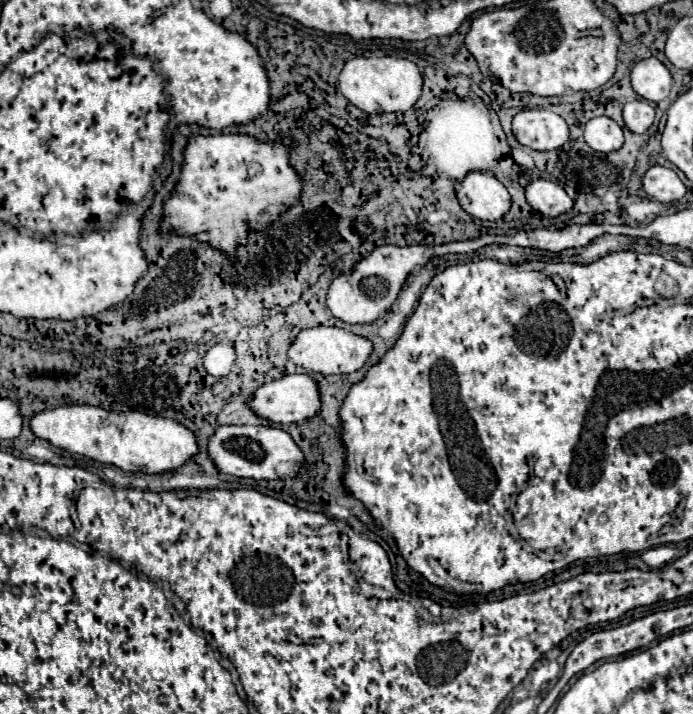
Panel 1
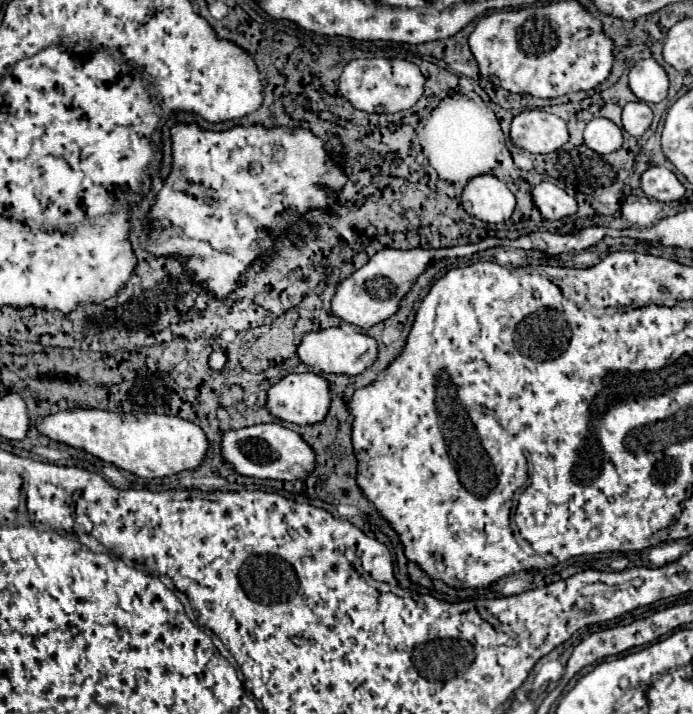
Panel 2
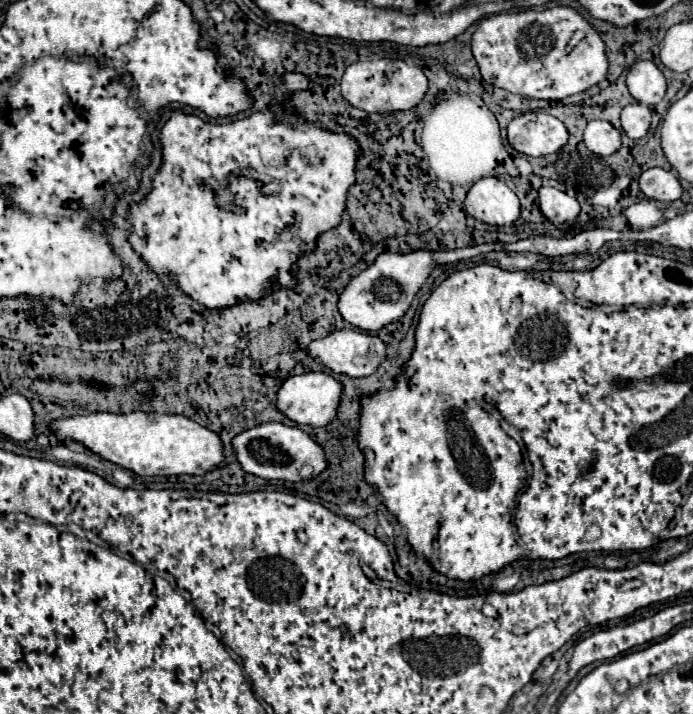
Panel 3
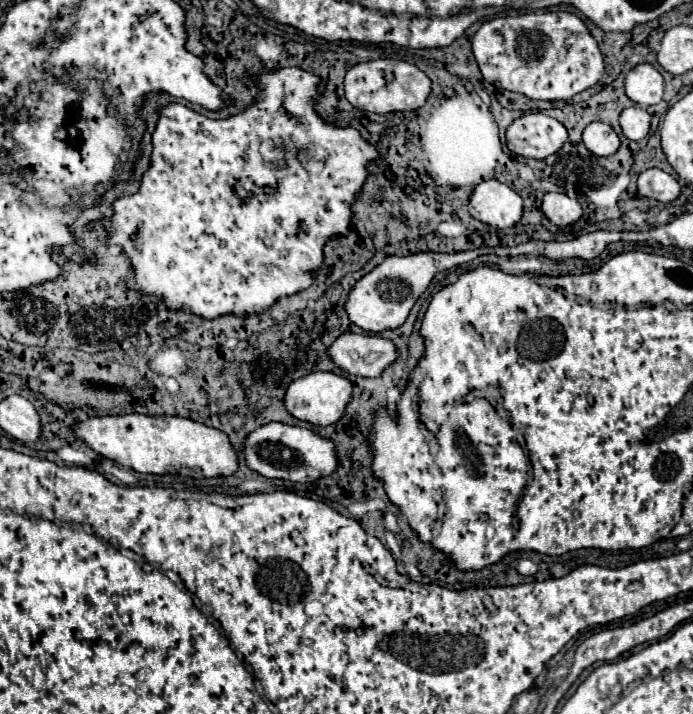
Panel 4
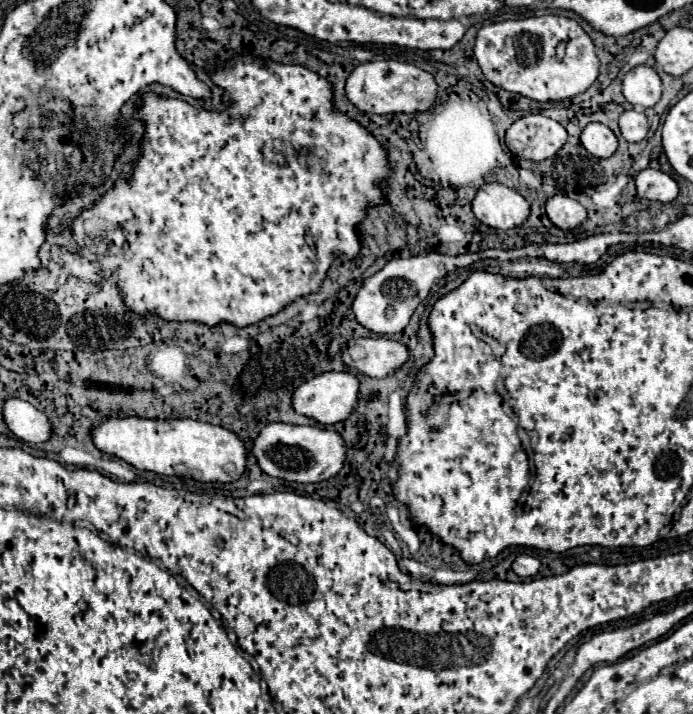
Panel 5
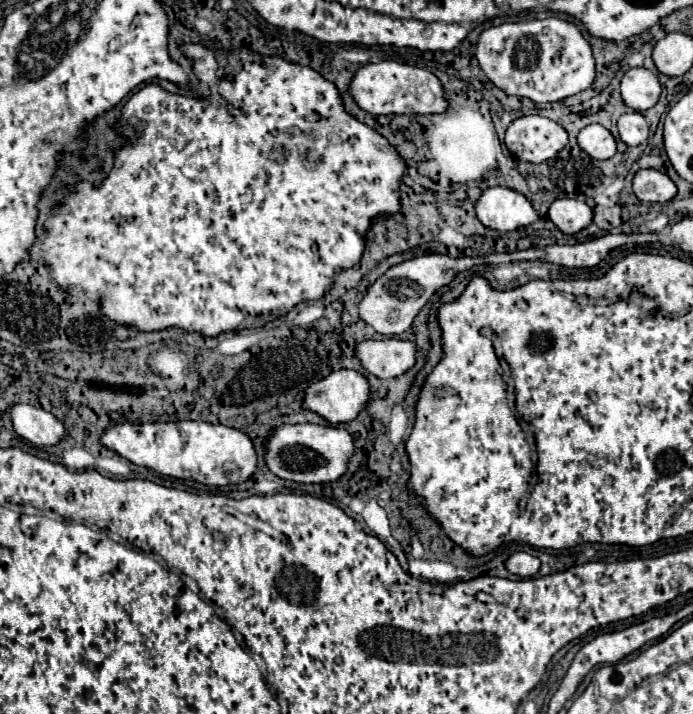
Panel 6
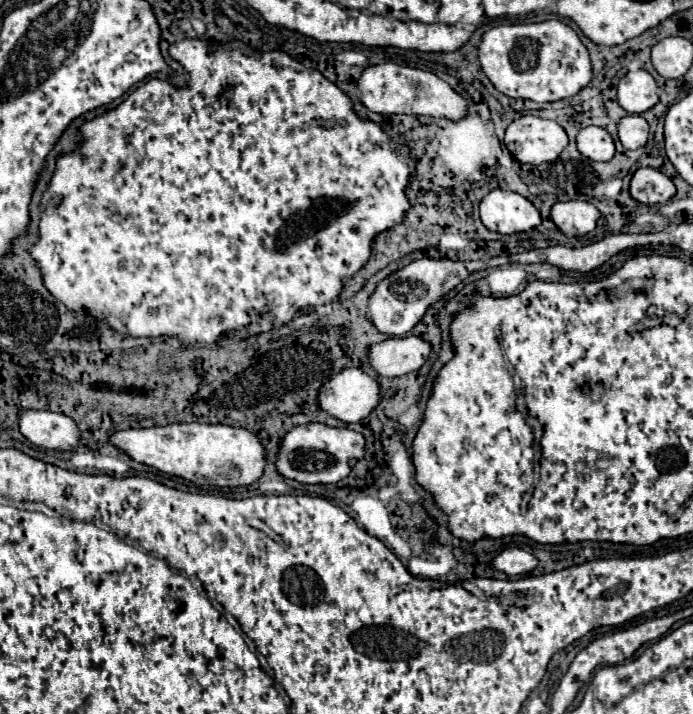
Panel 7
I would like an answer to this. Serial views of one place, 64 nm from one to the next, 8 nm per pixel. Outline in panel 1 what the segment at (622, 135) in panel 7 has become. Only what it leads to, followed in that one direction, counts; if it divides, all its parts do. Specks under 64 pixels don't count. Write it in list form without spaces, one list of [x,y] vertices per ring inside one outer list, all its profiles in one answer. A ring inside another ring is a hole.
[[[632,100],[624,106],[624,124],[630,132],[642,134],[654,122],[654,108],[646,100]]]

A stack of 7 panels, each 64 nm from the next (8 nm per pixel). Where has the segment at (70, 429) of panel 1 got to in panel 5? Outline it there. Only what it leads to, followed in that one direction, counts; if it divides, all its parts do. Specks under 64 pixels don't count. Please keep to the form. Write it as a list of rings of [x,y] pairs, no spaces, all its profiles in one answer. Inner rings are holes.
[[[110,418],[94,426],[90,438],[100,452],[116,456],[138,470],[166,476],[194,478],[200,482],[232,482],[240,478],[246,466],[244,442],[234,432],[190,418]]]

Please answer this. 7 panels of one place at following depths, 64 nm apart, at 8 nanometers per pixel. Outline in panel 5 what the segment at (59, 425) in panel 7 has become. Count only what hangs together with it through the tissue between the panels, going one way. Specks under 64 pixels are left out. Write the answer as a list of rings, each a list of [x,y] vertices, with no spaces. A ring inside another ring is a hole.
[[[8,398],[2,406],[2,416],[8,430],[24,442],[38,444],[38,442],[48,440],[50,436],[50,422],[46,414],[36,410],[26,400]]]

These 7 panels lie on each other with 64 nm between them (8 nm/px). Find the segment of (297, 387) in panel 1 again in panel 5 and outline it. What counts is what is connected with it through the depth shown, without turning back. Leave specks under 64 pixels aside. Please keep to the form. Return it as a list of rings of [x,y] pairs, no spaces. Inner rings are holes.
[[[324,372],[324,374],[318,374],[318,376],[306,380],[298,388],[294,388],[292,408],[294,408],[294,412],[298,412],[302,416],[314,418],[320,424],[330,426],[330,424],[336,424],[350,416],[352,408],[356,406],[356,394],[358,394],[356,376],[352,376],[348,372]]]

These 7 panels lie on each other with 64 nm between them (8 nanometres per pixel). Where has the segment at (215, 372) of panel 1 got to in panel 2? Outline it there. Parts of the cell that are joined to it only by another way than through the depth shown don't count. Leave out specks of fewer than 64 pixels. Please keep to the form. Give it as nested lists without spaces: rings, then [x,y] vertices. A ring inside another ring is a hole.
[[[214,350],[208,358],[208,366],[214,370],[214,372],[220,372],[224,370],[228,364],[228,354],[224,350]]]

